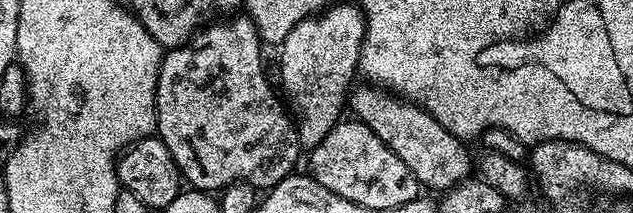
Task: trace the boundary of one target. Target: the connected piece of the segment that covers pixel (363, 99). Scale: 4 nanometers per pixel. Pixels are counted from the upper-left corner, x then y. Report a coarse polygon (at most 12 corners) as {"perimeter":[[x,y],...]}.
{"perimeter":[[369,83],[349,112],[419,186],[445,191],[472,157],[426,109]]}

